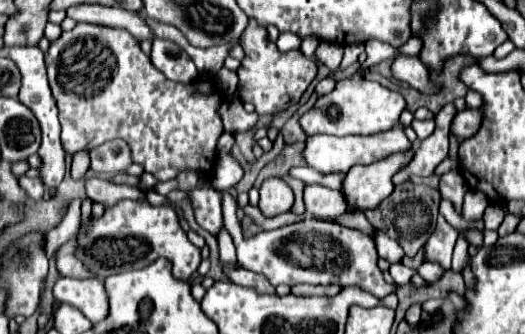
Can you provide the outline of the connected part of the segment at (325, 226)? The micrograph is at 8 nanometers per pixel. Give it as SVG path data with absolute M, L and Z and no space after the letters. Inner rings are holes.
M220 191L224 227L233 239L236 248L237 261L240 267L264 275L274 287L278 285L356 285L376 297L386 297L394 293L398 287L388 285L382 277L382 271L376 265L378 253L374 241L358 229L350 229L338 223L320 221L314 217L306 217L300 223L286 225L284 229L260 231L248 239L241 234L241 224L236 220L237 203L228 191ZM294 241L294 247L290 245Z

